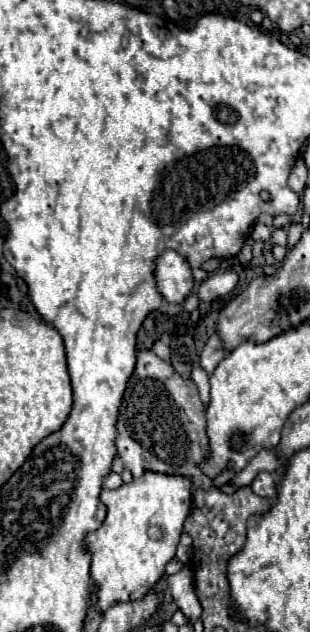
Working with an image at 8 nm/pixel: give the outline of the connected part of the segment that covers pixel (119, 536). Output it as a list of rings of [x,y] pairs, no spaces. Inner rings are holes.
[[[143,472],[115,490],[101,490],[101,502],[107,506],[107,518],[85,542],[91,550],[91,578],[99,590],[97,610],[105,612],[117,602],[143,598],[163,576],[167,562],[175,556],[183,522],[191,508],[189,476],[169,476]]]

